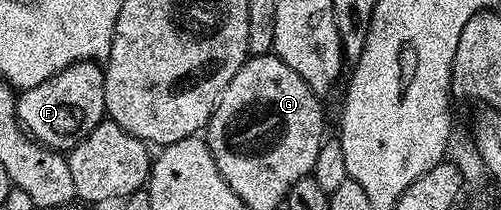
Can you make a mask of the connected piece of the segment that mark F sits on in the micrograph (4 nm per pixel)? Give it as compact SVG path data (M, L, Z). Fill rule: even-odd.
M92 60L75 62L47 78L47 82L26 88L17 96L17 121L46 148L68 150L75 147L106 116L105 70Z

